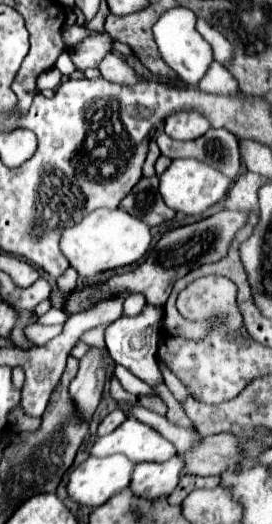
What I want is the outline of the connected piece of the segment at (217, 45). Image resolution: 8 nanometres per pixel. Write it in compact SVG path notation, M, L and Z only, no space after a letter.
M198 19L196 29L198 29L198 33L212 45L216 61L218 61L220 65L228 67L228 65L232 63L232 57L234 57L234 55L232 55L232 53L234 53L234 47L230 45L230 41L228 41L222 33L218 33L214 27L210 27L206 21L202 21L202 19Z

